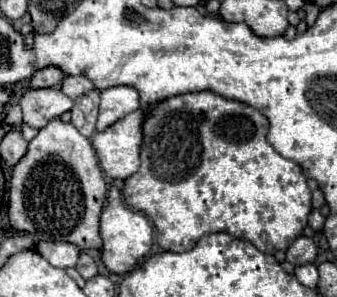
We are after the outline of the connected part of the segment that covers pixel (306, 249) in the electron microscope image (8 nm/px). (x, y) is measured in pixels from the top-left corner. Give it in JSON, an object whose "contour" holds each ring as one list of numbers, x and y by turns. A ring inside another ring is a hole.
{"contour":[[299,236,289,248,287,248,287,260,293,264,293,266,301,266,301,264,307,264,307,262,313,262,317,256,317,248,315,248,315,242,311,238,305,238,305,236]]}

